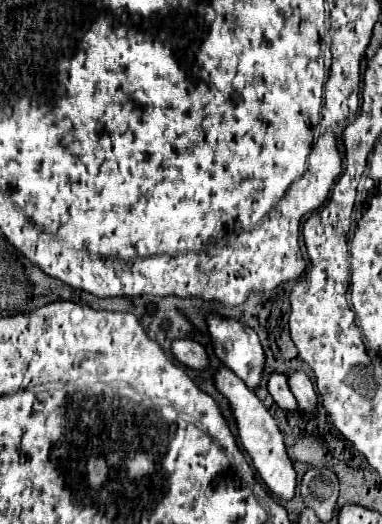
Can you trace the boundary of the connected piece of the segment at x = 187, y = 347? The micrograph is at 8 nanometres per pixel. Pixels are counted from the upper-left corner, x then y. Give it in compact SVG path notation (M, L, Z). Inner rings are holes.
M175 339L171 343L171 353L177 361L181 361L183 365L191 369L203 369L209 363L205 349L197 341L191 341L191 339Z

